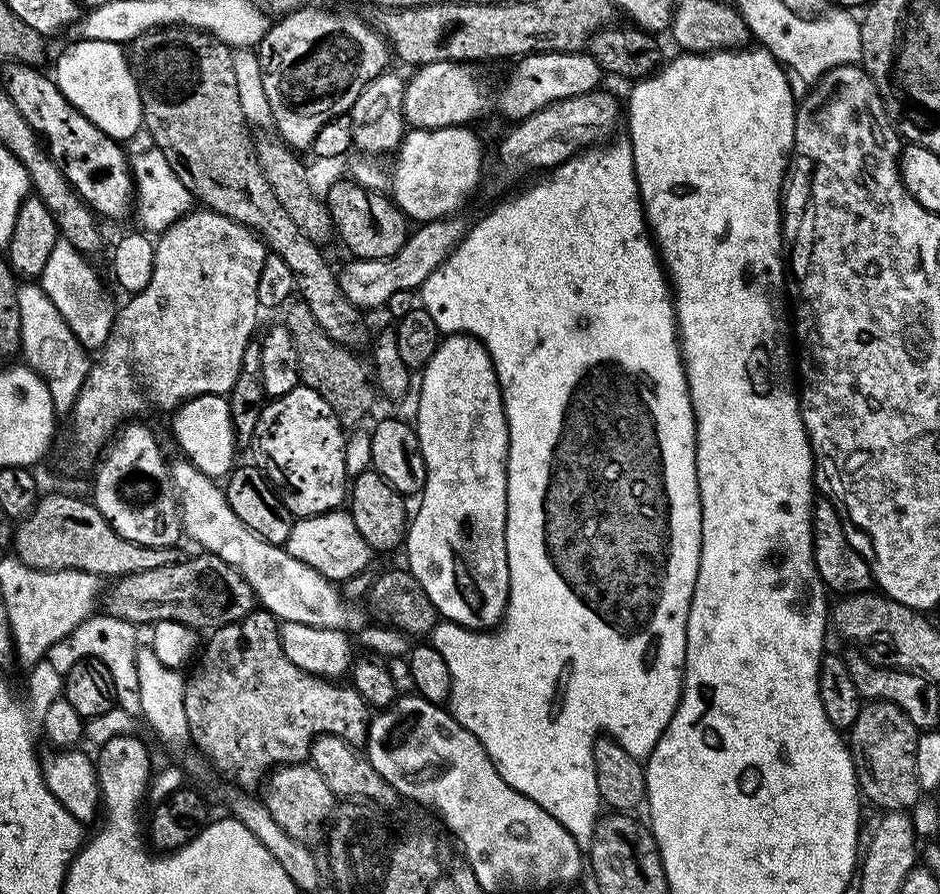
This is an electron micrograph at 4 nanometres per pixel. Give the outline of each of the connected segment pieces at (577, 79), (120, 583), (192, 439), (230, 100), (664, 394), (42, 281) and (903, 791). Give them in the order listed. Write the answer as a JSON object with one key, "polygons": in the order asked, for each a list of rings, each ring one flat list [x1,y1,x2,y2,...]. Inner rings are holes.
{"polygons":[[[587,51,578,52,533,52,515,61,512,73,504,80,496,96,496,108,508,119,519,122,530,114,542,110,559,100,581,96,601,87,602,70]],[[199,554,189,560,178,558,172,564,158,566,128,576,113,579,102,596,102,608,116,622,135,626,151,626,157,622,182,622,197,630,215,630,223,624,233,624,246,618,257,607,254,590,222,558,211,554]],[[223,395,193,396,192,399,183,401,175,412,172,432,176,435,177,446,184,451,181,453,195,468,202,470,202,474,213,478,227,477,234,467,232,459,238,451,227,399]],[[162,27,153,28,152,31,144,32,136,40,132,41,130,47,127,49,126,55,128,63,132,66,132,73,136,75,136,85,140,87,140,101,142,102,142,114,144,115,143,127,148,128,148,132,152,135,151,143,158,150,162,150,162,154,166,154,166,162,170,162,170,170,174,170,174,174,178,174,182,186,186,186,186,190,190,190,190,194,203,207,211,208,212,211,222,214,226,218,230,218,234,222,244,224,247,228,251,228,265,245,276,255,282,258,282,262,286,262,286,266,290,266,290,270,296,276,295,291,298,296,305,300,313,311,314,318,318,320,319,326,326,332,330,339,342,345,344,348,351,348,353,350,359,349,359,344,364,339,369,339,368,328,364,325,361,309,354,307,340,290,337,273,328,266,324,261,324,256,321,247,313,242,310,238,306,238,306,234,302,234,302,230,298,230,298,226,294,226,294,218,290,218,290,214,286,214,286,210,282,206,282,202,278,202,278,198,274,198,274,190,270,190,270,182,266,182,266,174,262,174,262,166,258,166,256,161,256,154,254,151,253,139,249,136,249,123,244,119,241,103,238,102,237,79,234,78,234,64,232,62,233,49,225,45,218,38,212,36,208,32,201,32,198,29,186,27]],[[616,138,607,146,593,146,581,151,572,159,565,160,563,164,551,169,550,174,545,176,548,177,545,180,538,181,537,184,530,185,521,196,516,196,513,200,502,201,489,216,482,217,477,224,474,224,476,240,471,240,471,238,461,240,460,245,438,265,434,270,434,274,430,274,430,278,426,278,426,282,418,290,419,303,428,311,430,318,434,318,434,322,440,327,441,333,473,336,476,340,481,340,484,343,492,359,492,365,496,371,496,380,500,383,500,391,504,393,504,413,508,423,508,489,506,490,506,498,508,499,506,558,510,566,508,611,504,613,503,621,499,627,492,631,473,632,472,629,464,628,460,624,451,622,437,623,430,633,430,643,436,647,438,654,442,654,442,658,446,658,446,666,450,666,450,678,452,679,450,711,457,722,462,726,466,726,466,730,470,730,470,734,474,734,474,738,478,738,478,742,482,742,482,746,486,750,486,754,494,762,498,774,504,776,504,780,511,788,526,794,526,798,538,802,538,806,542,806,542,810,546,810,546,814,558,818,558,822,562,822,565,830,578,842,580,849,588,850,592,847,592,835,596,829,598,819,596,807,601,807,602,804,598,794,598,786,594,779,592,745,596,743,601,734,607,734,611,739,617,740,631,756,647,758,654,750,654,746,658,746,658,738,662,738,662,734,672,717,673,709,671,707,651,708,648,704,640,705,639,692,649,692,652,696,664,696,669,692,672,698,676,698,679,697,680,689,684,687,686,622,690,614,690,602,694,598,694,582,698,578,698,566,700,565,702,510,700,509,700,491,698,490,698,478,696,477,696,419,692,413,692,399,688,393,688,379,684,373,684,360,680,357,680,337,676,330,676,305,660,253,650,235,648,220,644,217,644,203,640,201,640,187,636,181,632,145,628,143,627,139]],[[59,238,38,282,83,347,94,352,103,348,112,332,114,308,111,308,95,270,86,260,87,257,70,241]],[[885,700,865,703,846,743,856,767,856,782,865,801,877,804,884,812,908,812,919,802,922,789,914,770,914,754,918,730,898,706]]]}

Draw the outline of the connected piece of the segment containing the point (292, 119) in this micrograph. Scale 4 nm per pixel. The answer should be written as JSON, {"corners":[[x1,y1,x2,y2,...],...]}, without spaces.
{"corners":[[297,8,294,12,281,15,271,25,258,45,262,85,270,102,273,125,283,140,293,150,311,149,314,134,318,134,321,124,331,116,351,113,358,94,378,74,389,67,390,45,379,32,364,24,352,12,331,12,328,8]]}

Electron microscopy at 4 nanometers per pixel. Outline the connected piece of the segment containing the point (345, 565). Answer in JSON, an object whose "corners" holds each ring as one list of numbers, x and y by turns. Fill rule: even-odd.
{"corners":[[344,510,299,517,293,523,286,547,291,556,298,558,298,562,306,562,306,566,318,570,318,574,333,582,353,578,370,567,374,557,374,549,368,545,366,538,362,538,362,534,358,534,358,526,354,526,351,515]]}

